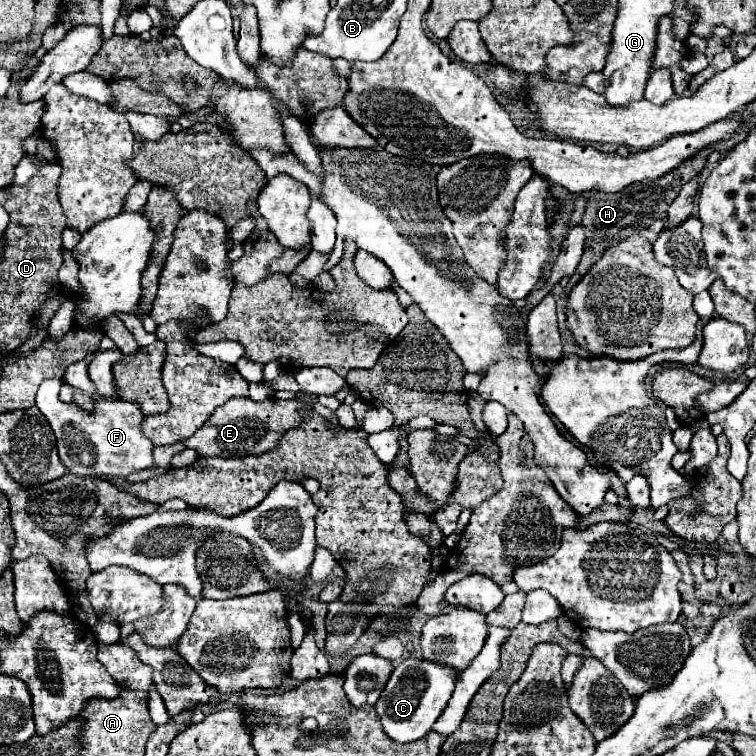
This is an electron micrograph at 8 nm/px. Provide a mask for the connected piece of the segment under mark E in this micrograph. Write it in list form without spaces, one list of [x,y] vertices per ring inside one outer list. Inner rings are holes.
[[[233,397],[225,405],[217,407],[205,425],[195,431],[191,439],[185,441],[187,447],[197,449],[201,457],[245,457],[261,455],[275,449],[281,441],[281,435],[289,429],[295,429],[303,423],[301,409],[305,407],[303,399],[283,401],[283,399],[265,399],[261,403],[249,397]]]

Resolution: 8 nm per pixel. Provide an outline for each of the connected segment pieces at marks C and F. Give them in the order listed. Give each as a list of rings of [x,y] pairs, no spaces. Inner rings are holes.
[[[419,657],[403,659],[391,673],[375,705],[385,733],[399,743],[417,741],[429,733],[441,711],[447,707],[457,685],[457,677],[459,673],[455,673],[455,669],[447,669],[447,665],[435,665],[435,661],[423,661]]]
[[[87,361],[73,363],[65,373],[65,383],[83,389],[91,395],[95,409],[87,413],[75,403],[59,401],[62,381],[59,379],[45,379],[37,391],[37,407],[49,421],[55,437],[59,459],[67,467],[69,473],[79,477],[95,477],[95,479],[109,479],[109,477],[125,477],[133,471],[145,469],[153,463],[153,441],[141,431],[143,413],[139,405],[123,399],[107,399],[101,397],[95,389],[95,383],[89,379]]]

